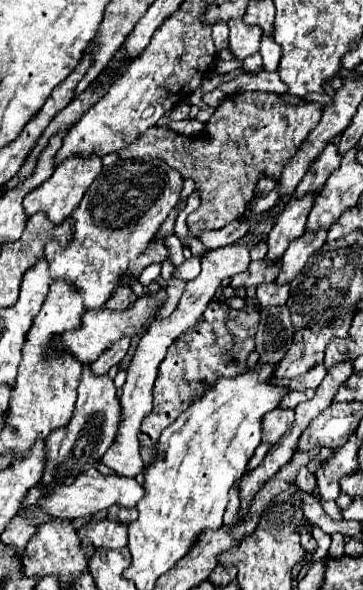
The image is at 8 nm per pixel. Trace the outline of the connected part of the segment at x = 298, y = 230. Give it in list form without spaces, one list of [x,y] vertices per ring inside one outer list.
[[[305,195],[303,199],[293,197],[287,203],[287,207],[277,215],[275,225],[273,225],[271,233],[267,235],[267,245],[269,245],[269,253],[265,257],[267,263],[277,263],[283,257],[283,253],[287,251],[289,243],[303,235],[313,199],[315,199],[315,195]]]

